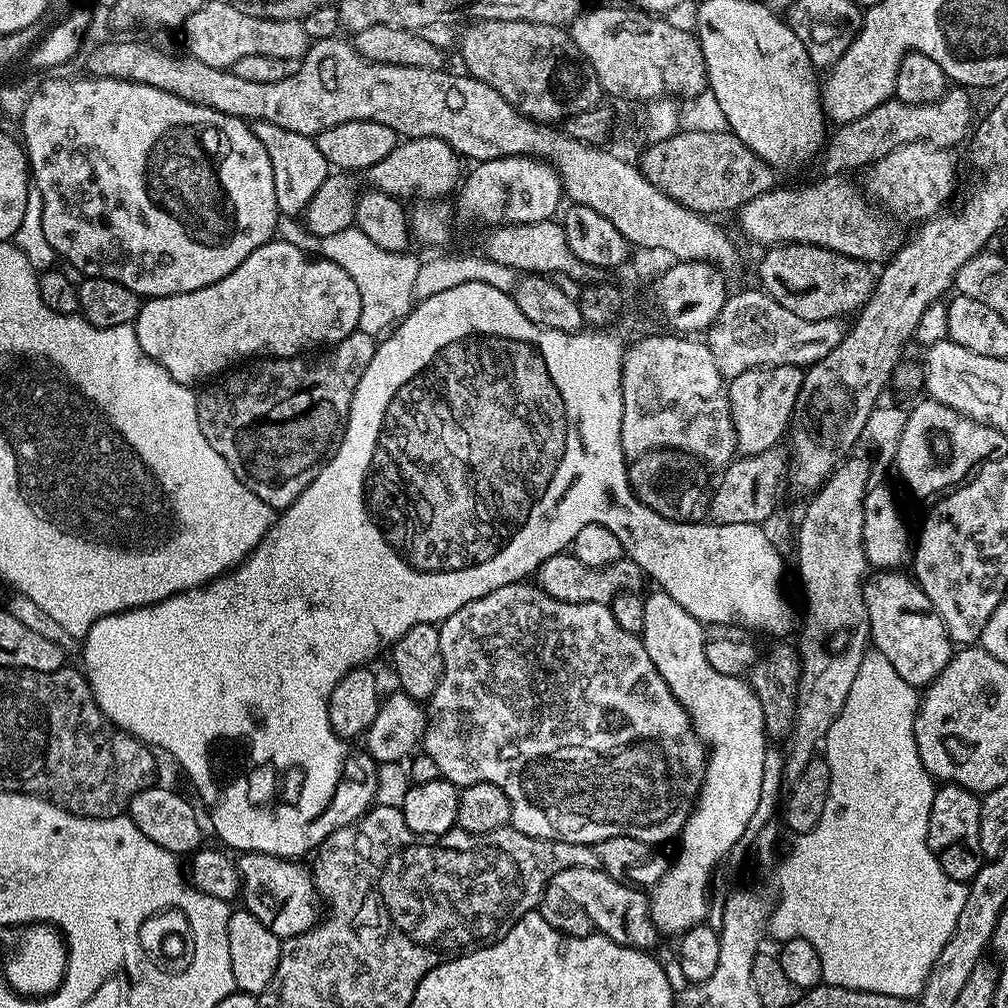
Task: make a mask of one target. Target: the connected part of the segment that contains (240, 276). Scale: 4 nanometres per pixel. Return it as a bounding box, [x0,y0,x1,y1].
[134,238,362,386]

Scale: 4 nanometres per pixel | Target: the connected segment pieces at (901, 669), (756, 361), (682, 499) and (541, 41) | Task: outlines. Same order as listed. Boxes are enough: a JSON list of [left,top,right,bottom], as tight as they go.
[[864,570,954,690],[706,287,846,378],[628,448,714,522],[460,20,602,122]]

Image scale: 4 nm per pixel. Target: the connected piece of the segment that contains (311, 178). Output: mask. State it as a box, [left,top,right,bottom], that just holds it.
[251,121,330,214]

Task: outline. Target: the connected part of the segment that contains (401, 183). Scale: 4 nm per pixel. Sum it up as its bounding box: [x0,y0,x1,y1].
[366,138,462,198]

